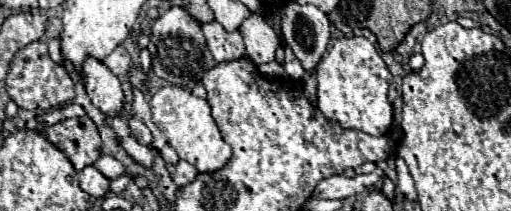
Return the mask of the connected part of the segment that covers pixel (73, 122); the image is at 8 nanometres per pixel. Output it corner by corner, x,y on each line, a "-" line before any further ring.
90,117
62,119
46,129
46,137
72,161
76,171
100,157
100,135

